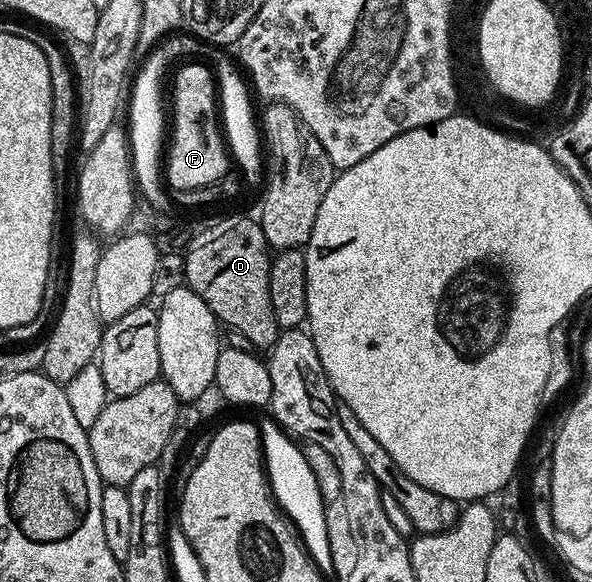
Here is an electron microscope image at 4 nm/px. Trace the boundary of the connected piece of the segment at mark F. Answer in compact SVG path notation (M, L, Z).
M184 62L175 69L174 79L170 84L170 92L172 88L172 112L170 108L170 143L166 148L166 184L172 190L194 190L195 188L208 187L212 183L218 183L219 179L227 174L230 169L230 153L226 147L225 137L222 135L221 125L218 123L218 101L217 101L217 82L211 67L208 68L204 62Z

